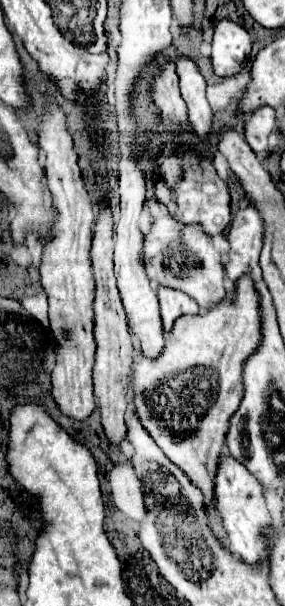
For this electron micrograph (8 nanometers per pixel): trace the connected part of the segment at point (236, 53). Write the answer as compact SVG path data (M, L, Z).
M222 20L214 30L212 42L212 66L216 76L234 76L242 70L252 50L252 40L248 32L236 22Z

